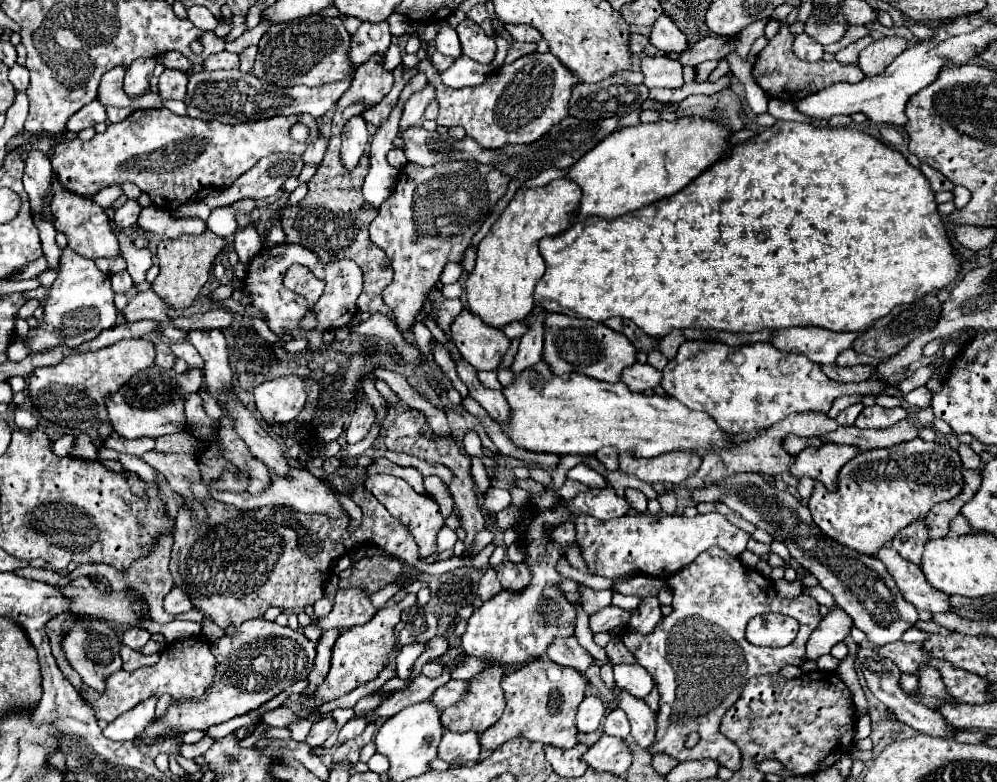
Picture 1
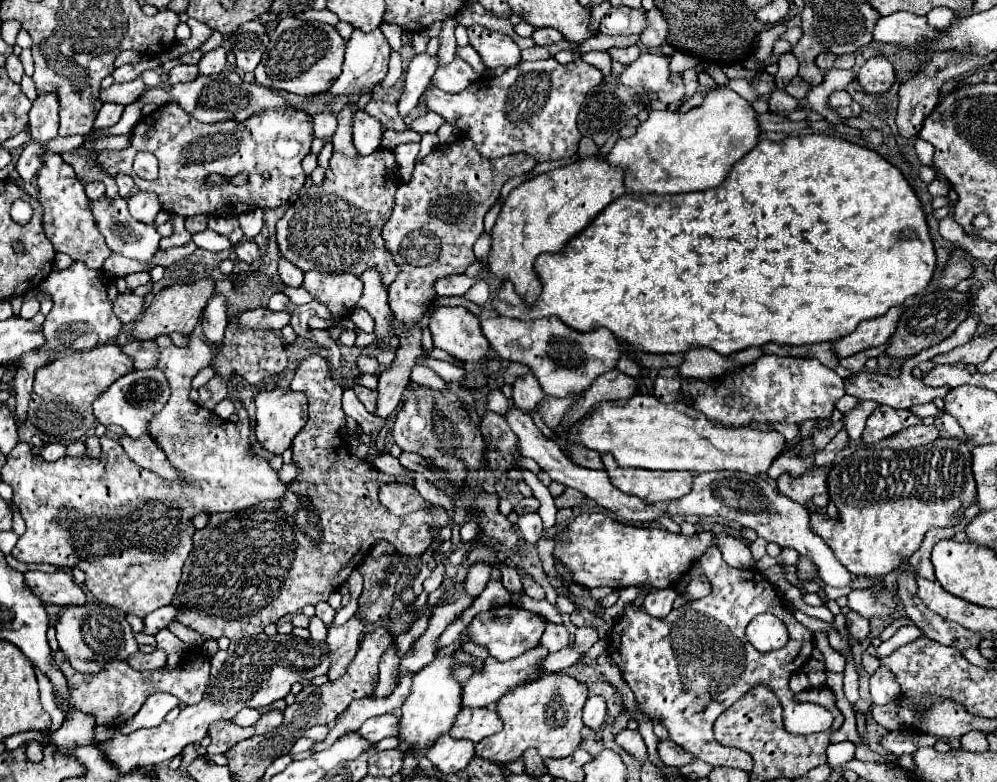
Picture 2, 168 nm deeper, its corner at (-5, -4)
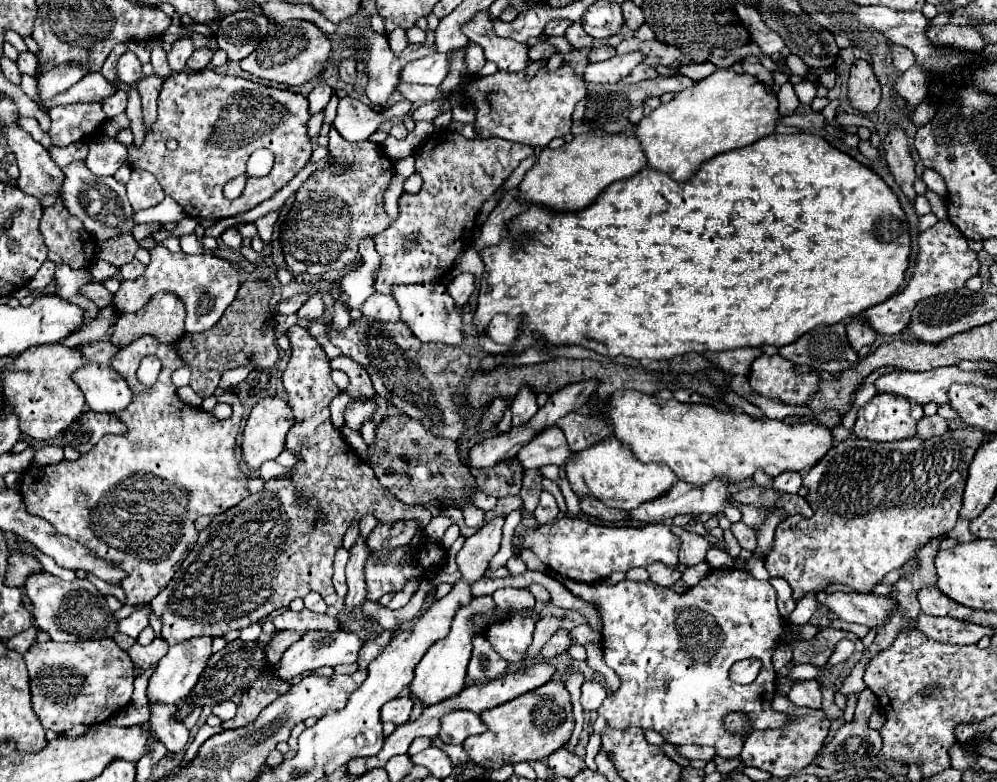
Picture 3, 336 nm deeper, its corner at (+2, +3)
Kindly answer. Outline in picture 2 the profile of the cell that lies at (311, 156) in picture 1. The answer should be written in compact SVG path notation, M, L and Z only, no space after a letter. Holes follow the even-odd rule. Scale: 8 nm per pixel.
M325 110L325 112L319 112L313 116L313 132L317 138L323 138L323 136L331 138L335 128L337 128L337 120L331 110Z

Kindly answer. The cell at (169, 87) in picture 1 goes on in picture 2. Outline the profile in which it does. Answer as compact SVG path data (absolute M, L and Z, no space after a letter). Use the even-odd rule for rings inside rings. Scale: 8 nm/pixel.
M179 64L179 66L175 66L173 70L171 70L171 76L169 76L169 84L173 86L173 84L177 84L177 82L191 82L193 78L197 78L199 76L199 70L197 70L197 66L193 64Z

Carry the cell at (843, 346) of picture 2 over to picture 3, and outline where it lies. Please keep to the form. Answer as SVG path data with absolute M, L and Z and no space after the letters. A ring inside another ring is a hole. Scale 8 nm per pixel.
M948 219L938 221L934 227L926 229L924 233L920 233L918 237L918 245L920 245L920 253L918 253L918 263L914 267L914 277L908 281L908 285L894 297L886 299L884 303L868 309L862 319L866 325L870 325L876 333L880 335L894 335L900 333L910 319L912 307L926 297L938 295L938 293L948 293L948 291L958 291L964 287L964 281L972 275L978 273L978 257L976 253L968 247L964 235L960 235L960 231L948 223Z

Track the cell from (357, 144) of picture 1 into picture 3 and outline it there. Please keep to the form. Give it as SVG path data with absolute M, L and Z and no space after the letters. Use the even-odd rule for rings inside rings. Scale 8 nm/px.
M342 97L338 103L338 115L334 119L334 127L346 141L352 141L352 143L368 141L370 135L376 133L384 121L402 117L412 109L414 105L410 101L400 101L388 109L376 111L370 105L362 103L360 99Z

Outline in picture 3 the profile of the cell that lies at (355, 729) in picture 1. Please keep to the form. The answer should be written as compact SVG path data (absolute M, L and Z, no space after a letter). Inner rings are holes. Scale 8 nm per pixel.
M398 697L398 699L392 699L388 701L382 709L380 709L380 721L386 723L386 721L392 721L396 727L406 723L408 721L408 715L412 711L412 699L408 697Z

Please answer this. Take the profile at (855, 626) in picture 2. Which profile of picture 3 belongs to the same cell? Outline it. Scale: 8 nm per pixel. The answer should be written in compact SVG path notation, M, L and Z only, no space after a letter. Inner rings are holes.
M819 592L816 595L820 603L830 607L838 619L848 623L858 623L866 627L878 627L884 623L886 615L894 609L888 595L876 597L872 593L830 593Z

